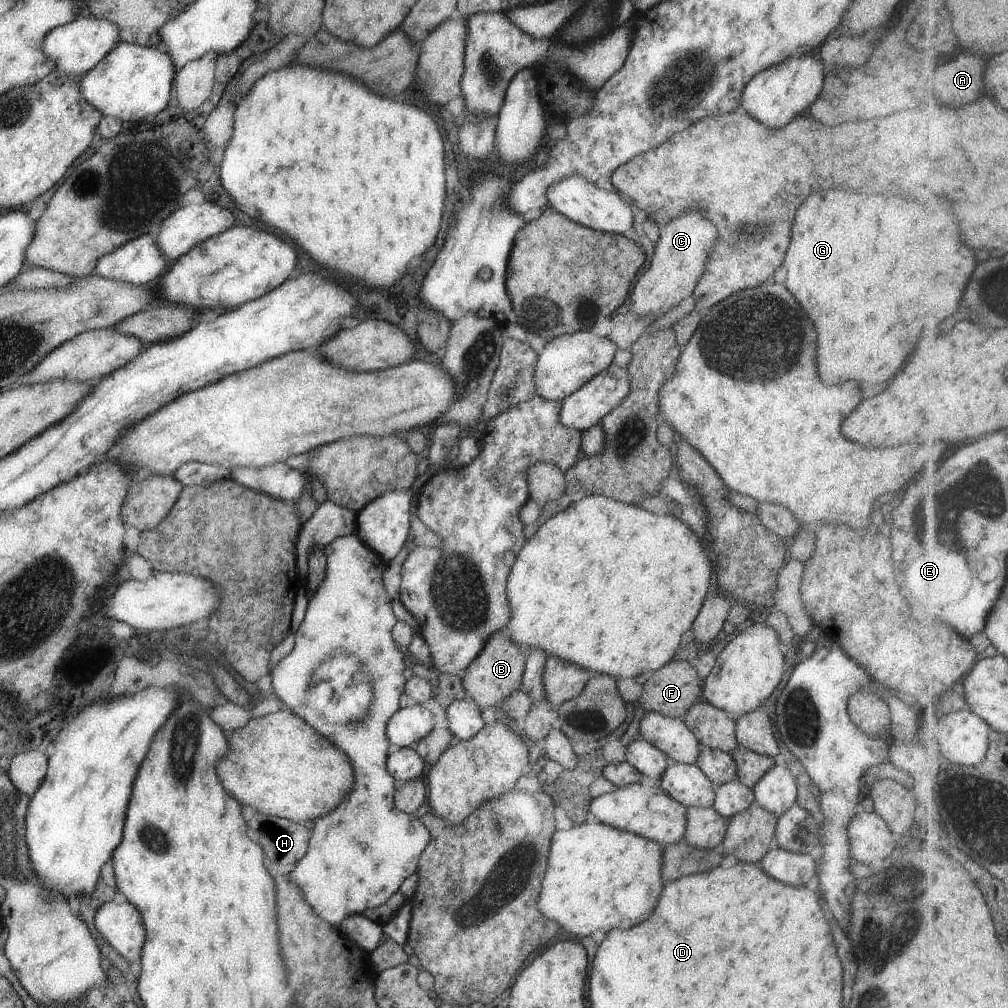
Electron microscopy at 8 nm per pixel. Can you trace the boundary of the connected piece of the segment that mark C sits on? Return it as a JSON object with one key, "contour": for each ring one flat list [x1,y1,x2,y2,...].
{"contour":[[688,209,661,226,649,268,637,278,631,290,629,312,637,317,658,318,690,296,716,238,714,224,703,220,698,209]]}

